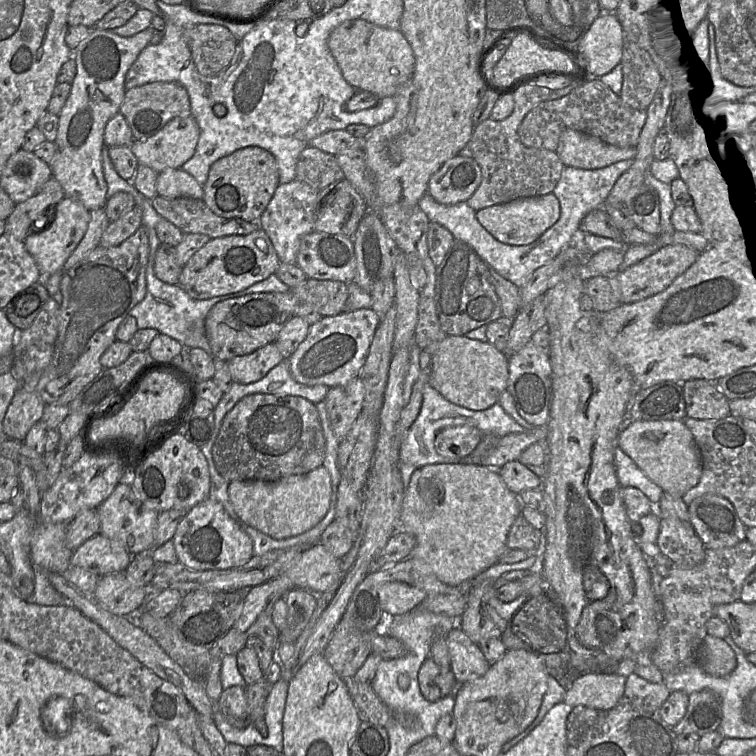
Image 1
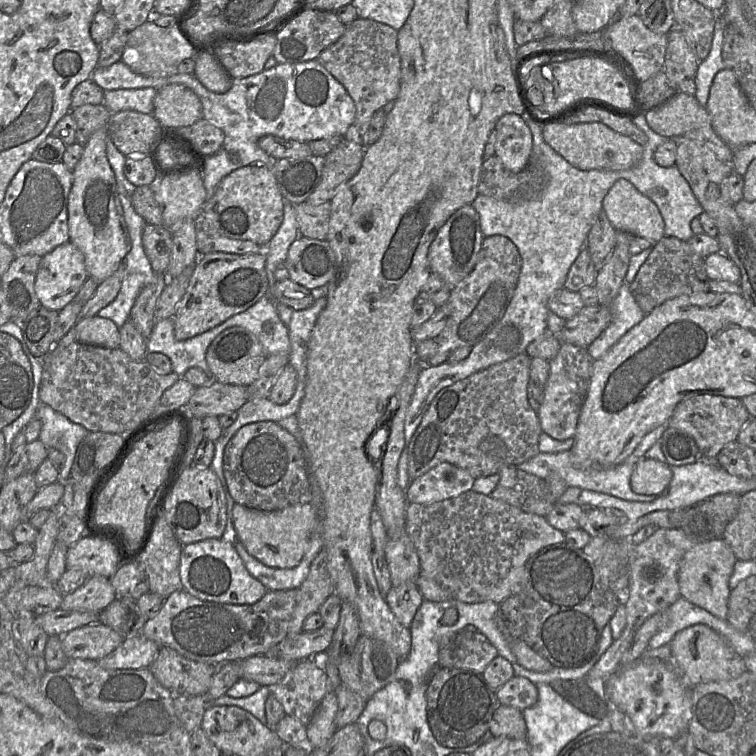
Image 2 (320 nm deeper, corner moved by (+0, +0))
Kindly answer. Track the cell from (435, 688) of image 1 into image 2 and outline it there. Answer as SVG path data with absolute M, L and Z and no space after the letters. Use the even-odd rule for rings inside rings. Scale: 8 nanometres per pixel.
M435 667L426 687L427 720L438 743L447 748L462 749L480 745L493 737L489 725L501 705L484 676L471 670Z

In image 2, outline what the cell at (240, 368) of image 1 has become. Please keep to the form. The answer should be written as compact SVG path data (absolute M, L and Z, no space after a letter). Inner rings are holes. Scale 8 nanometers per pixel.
M214 381L210 386L197 387L185 407L179 408L190 418L206 416L221 416L238 409L248 400L247 387L233 384L225 384Z

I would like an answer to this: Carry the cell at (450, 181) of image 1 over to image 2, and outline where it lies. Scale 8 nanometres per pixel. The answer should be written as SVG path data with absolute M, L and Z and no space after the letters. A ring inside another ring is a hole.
M472 204L456 210L439 229L428 254L430 271L440 276L452 289L474 269L484 235L479 215Z

